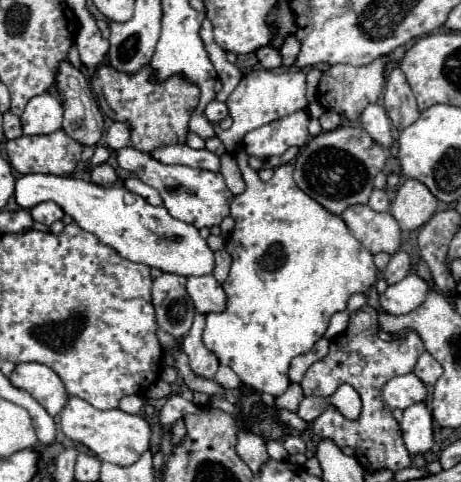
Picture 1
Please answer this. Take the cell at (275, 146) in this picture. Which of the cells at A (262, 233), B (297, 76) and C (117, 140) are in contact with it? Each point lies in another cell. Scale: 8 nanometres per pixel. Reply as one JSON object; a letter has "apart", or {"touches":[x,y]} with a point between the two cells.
{"A":{"touches":[246,151]},"B":{"touches":[270,122]},"C":"apart"}

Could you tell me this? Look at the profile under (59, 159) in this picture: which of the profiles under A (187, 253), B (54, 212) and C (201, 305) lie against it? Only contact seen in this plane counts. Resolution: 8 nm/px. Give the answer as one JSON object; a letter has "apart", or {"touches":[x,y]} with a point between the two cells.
{"A":{"touches":[47,172]},"B":"apart","C":"apart"}

